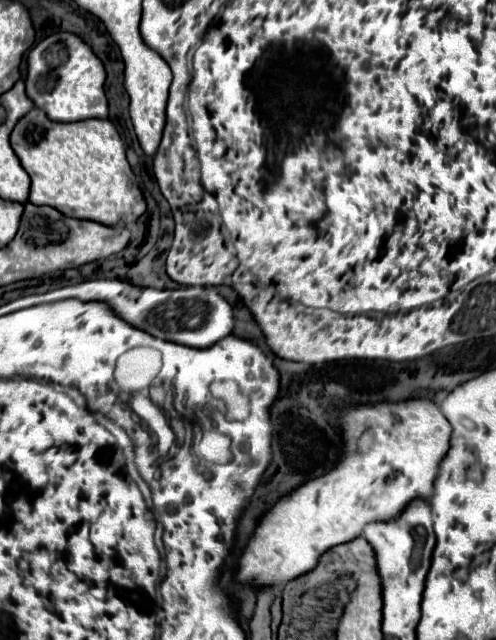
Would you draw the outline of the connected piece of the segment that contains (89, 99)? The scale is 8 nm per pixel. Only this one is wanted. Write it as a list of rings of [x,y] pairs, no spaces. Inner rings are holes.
[[[58,32],[44,38],[38,46],[34,46],[28,54],[28,84],[26,94],[34,100],[38,108],[42,108],[50,120],[54,122],[78,122],[86,118],[108,118],[108,102],[104,94],[106,70],[102,60],[92,52],[92,48],[72,32]]]

